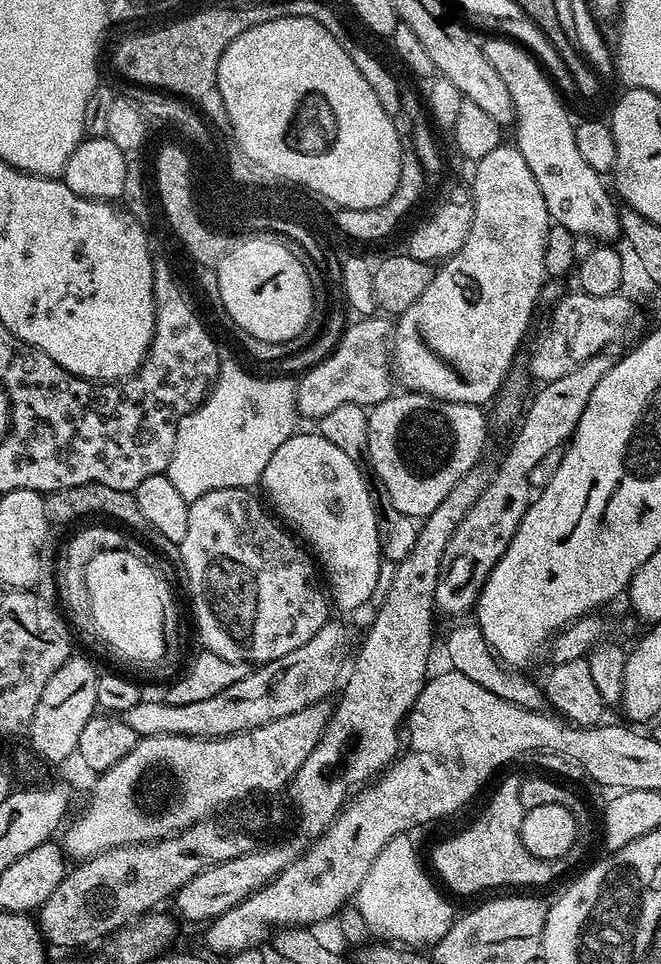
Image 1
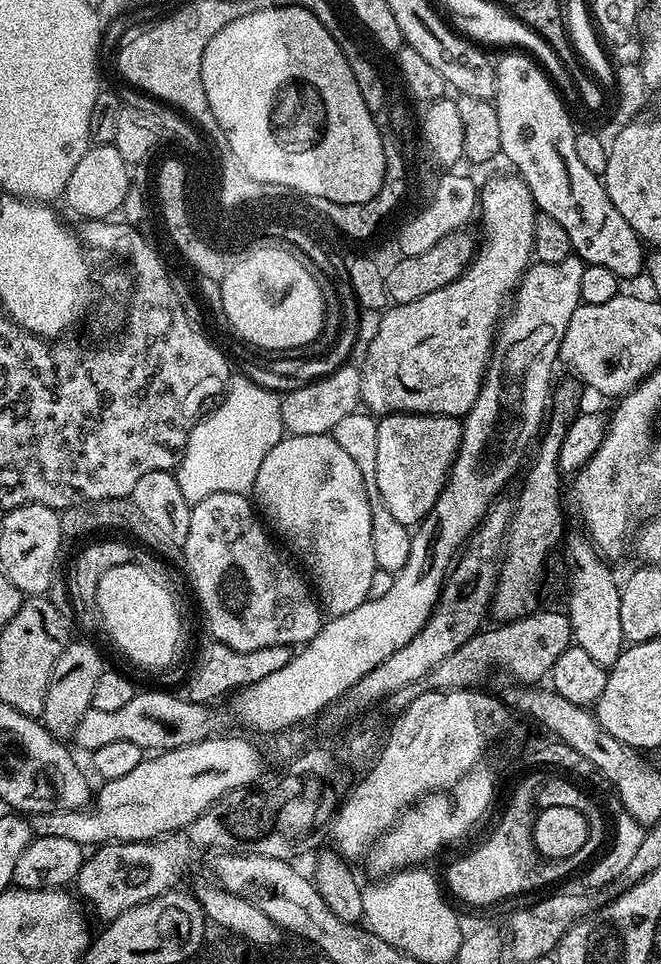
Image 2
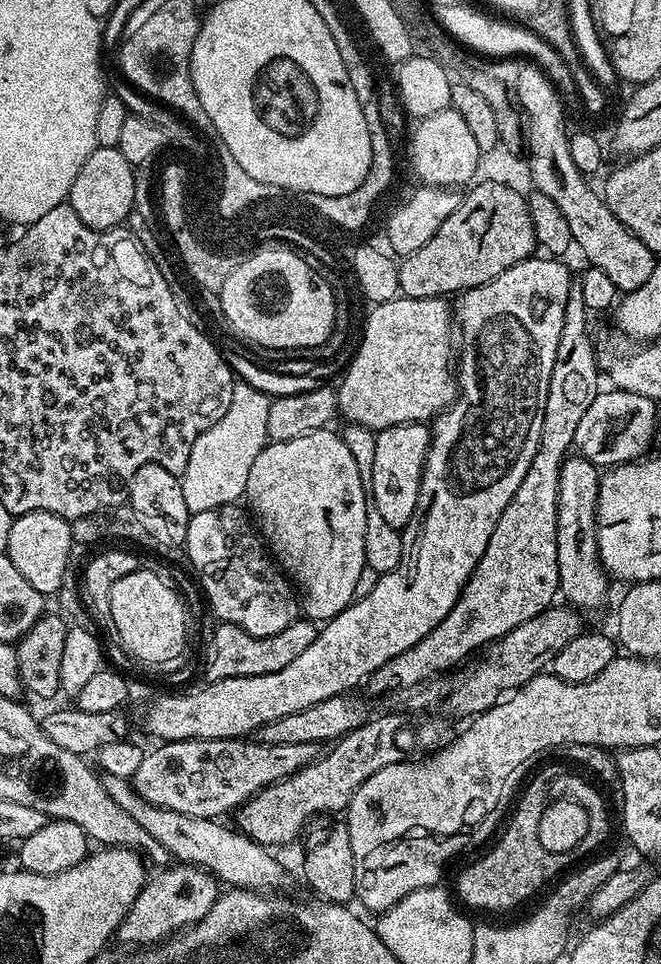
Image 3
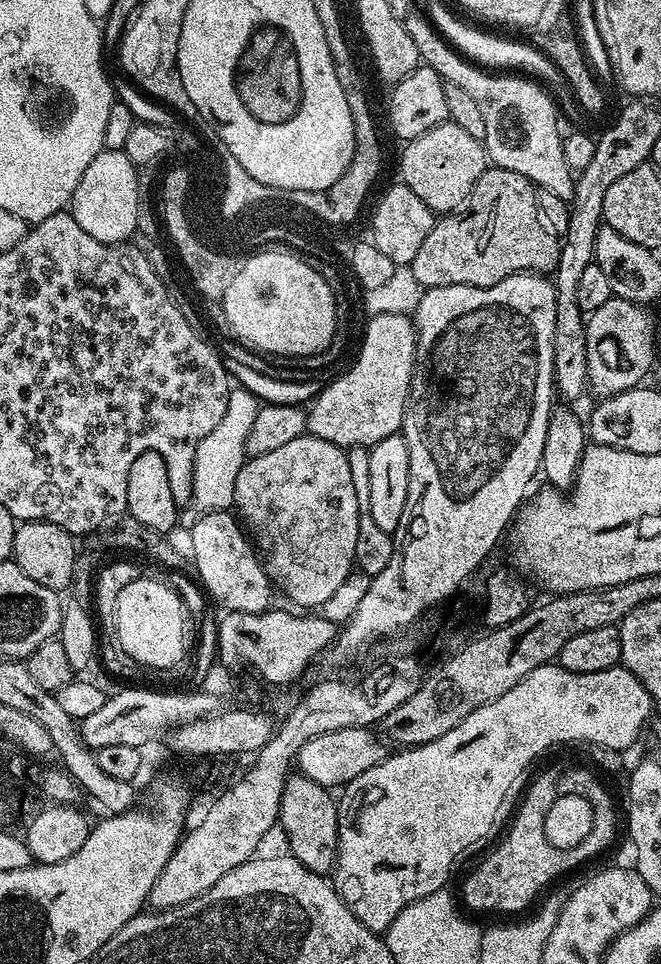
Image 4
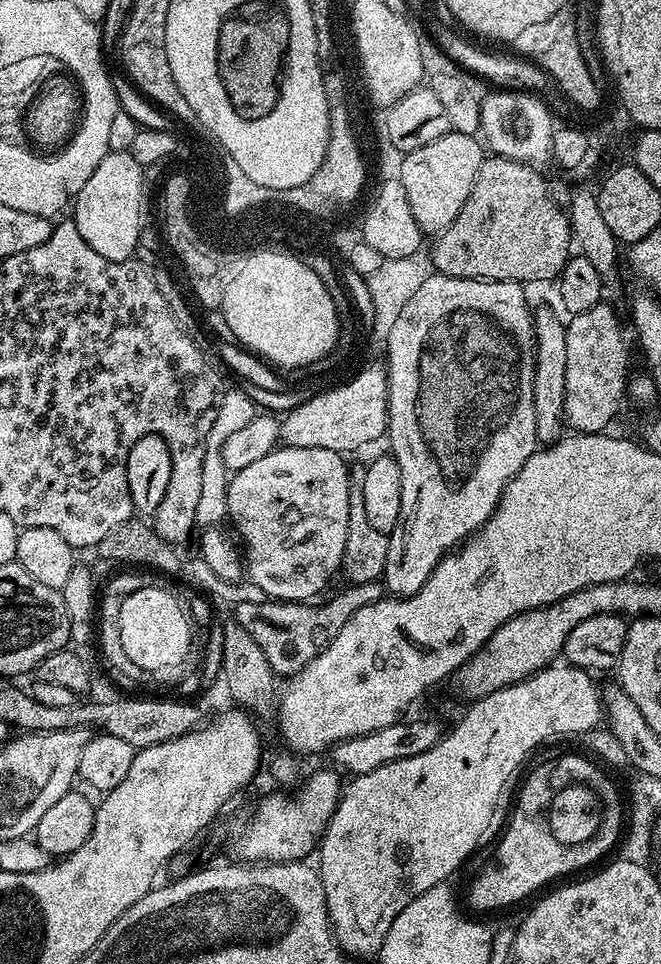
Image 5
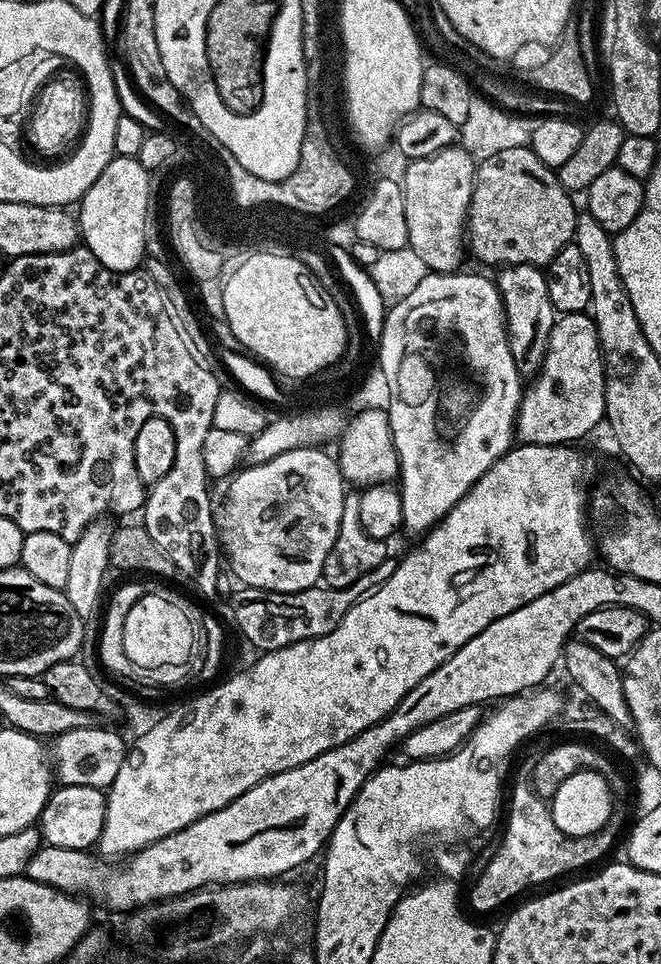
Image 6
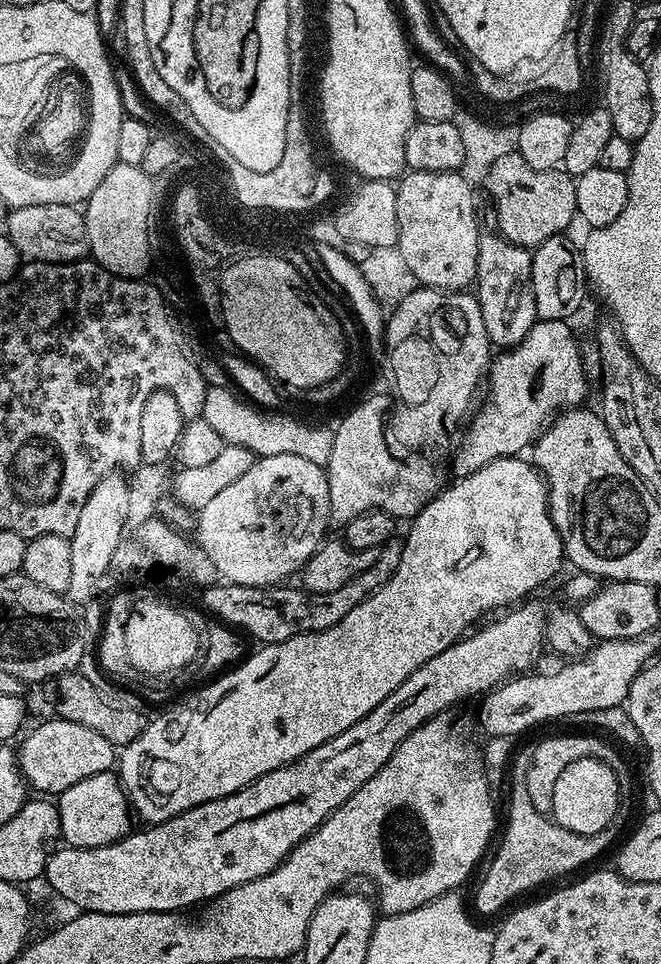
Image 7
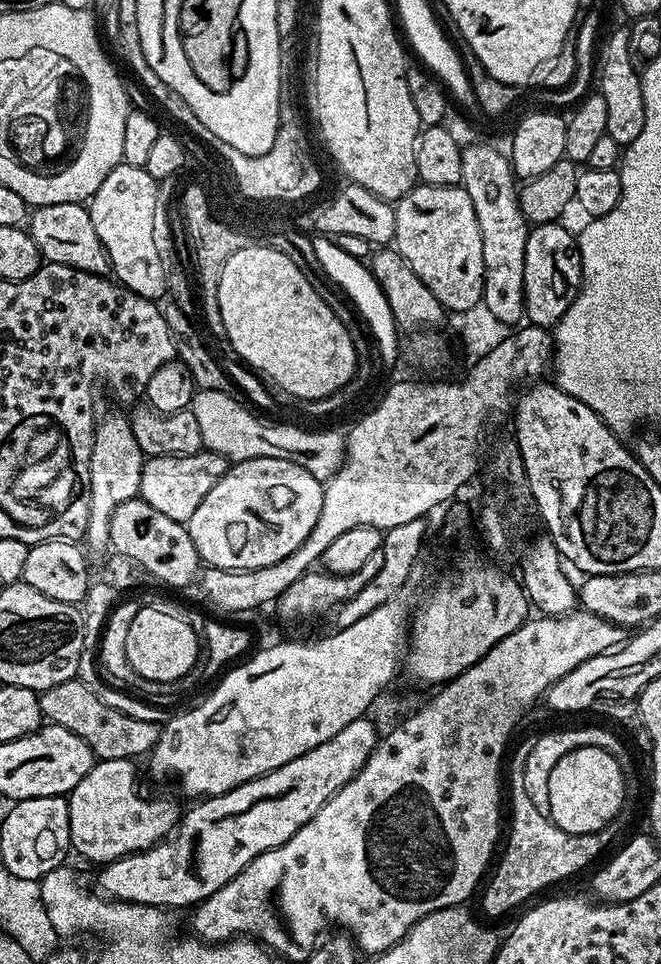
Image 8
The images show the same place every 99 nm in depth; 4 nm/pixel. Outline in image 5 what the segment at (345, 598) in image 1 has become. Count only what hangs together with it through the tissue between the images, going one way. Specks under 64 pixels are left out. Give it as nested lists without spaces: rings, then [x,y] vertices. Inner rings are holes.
[[[277,446],[273,448],[266,458],[258,458],[258,462],[253,462],[246,466],[246,470],[238,470],[231,477],[226,491],[226,503],[228,506],[227,519],[232,520],[236,527],[235,535],[242,545],[242,556],[246,561],[246,576],[249,581],[257,583],[273,600],[294,600],[297,602],[308,602],[316,596],[328,584],[328,579],[332,575],[340,572],[340,563],[346,550],[346,530],[350,526],[350,490],[348,489],[349,465],[344,465],[345,457],[334,450],[325,448],[289,448],[287,446]]]

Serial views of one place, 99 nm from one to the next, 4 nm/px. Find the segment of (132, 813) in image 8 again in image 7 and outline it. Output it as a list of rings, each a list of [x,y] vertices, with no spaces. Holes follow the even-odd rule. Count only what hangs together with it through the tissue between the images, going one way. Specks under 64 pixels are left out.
[[[115,771],[94,774],[90,778],[82,778],[82,782],[74,782],[74,786],[59,793],[58,807],[60,835],[63,843],[70,848],[97,848],[113,844],[128,835],[133,827],[128,797],[120,787]]]

